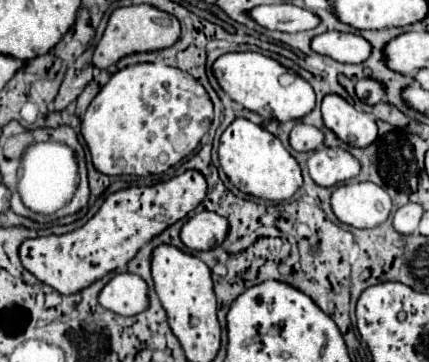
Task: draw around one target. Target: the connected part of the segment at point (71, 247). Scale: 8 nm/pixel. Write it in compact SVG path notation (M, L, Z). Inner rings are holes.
M184 171L170 181L152 187L128 187L106 197L100 211L80 229L66 235L28 239L20 247L22 265L42 283L62 295L74 295L110 271L120 271L142 245L152 241L172 223L184 219L206 197L208 185L202 173Z

